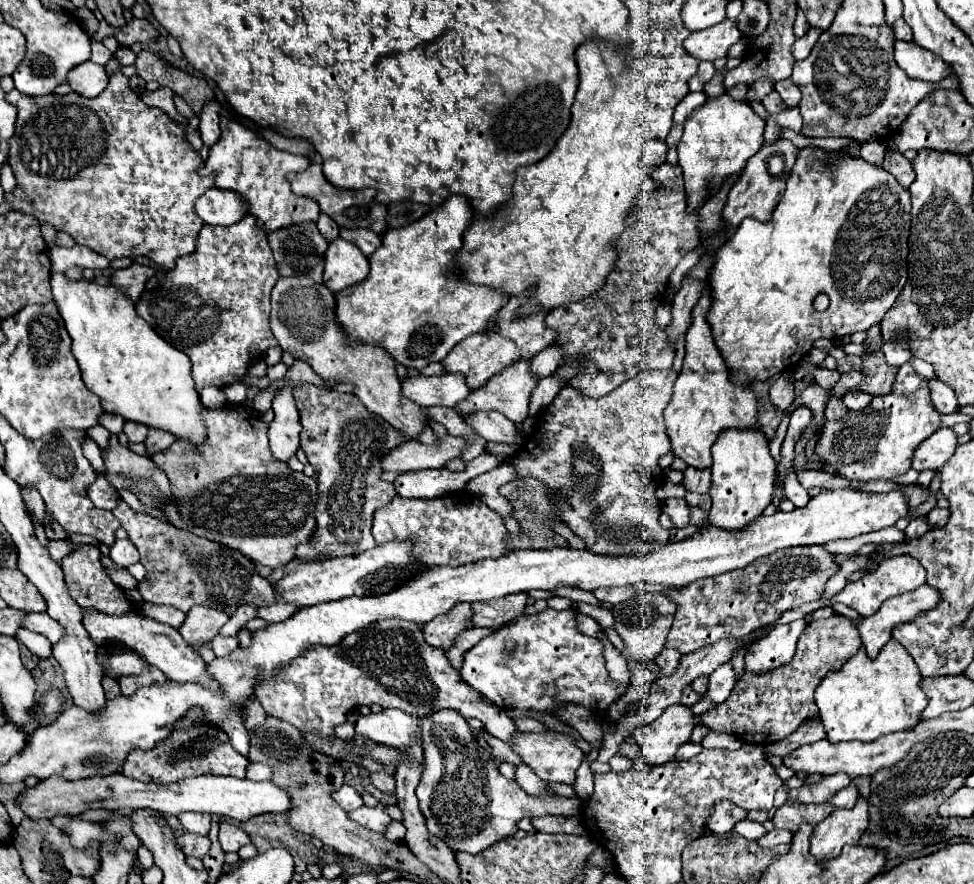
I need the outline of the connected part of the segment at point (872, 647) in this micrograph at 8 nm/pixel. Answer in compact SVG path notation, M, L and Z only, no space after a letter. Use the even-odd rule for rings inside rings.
M924 584L912 592L888 598L876 614L862 618L858 624L858 630L862 634L862 642L868 656L870 658L878 656L878 652L890 640L890 632L894 626L914 620L920 612L934 608L938 600L940 600L940 594L928 584Z

